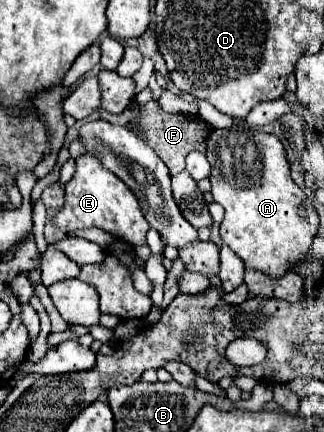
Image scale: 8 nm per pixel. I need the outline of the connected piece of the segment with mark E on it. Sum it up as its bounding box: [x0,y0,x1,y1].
[55,155,147,245]

